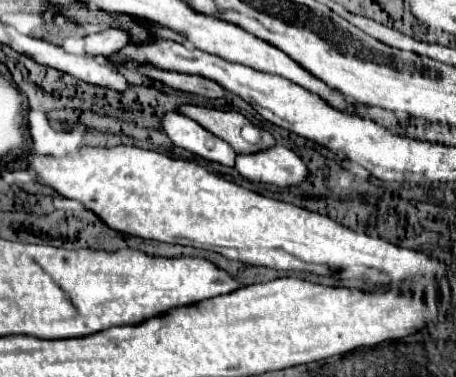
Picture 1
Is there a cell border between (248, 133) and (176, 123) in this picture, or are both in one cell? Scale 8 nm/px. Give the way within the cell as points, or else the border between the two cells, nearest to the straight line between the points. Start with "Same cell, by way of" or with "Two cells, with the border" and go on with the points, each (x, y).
Two cells, with the border (179, 111), (184, 116), (188, 116), (188, 118), (198, 122), (202, 128), (211, 132), (214, 136), (230, 144), (237, 155)

